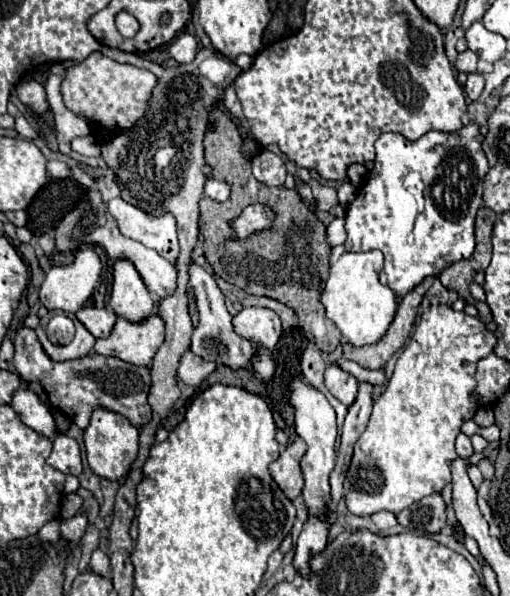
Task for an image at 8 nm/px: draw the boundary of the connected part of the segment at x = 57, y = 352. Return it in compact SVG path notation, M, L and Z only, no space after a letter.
M51 310L45 318L41 318L39 320L39 326L37 326L37 336L39 336L39 342L43 344L43 350L51 356L51 360L59 360L59 362L63 362L63 360L73 360L73 358L81 358L81 356L87 356L87 354L91 354L93 352L93 344L95 344L95 338L93 338L93 334L77 320L77 316L75 314L67 314L71 320L75 320L75 328L77 328L77 334L75 334L75 338L69 342L69 344L65 344L65 346L57 346L57 344L51 344L49 340L47 340L47 334L45 334L45 328L47 328L47 322L51 320L55 316L55 312Z

